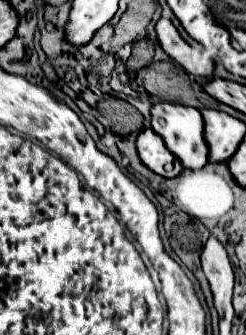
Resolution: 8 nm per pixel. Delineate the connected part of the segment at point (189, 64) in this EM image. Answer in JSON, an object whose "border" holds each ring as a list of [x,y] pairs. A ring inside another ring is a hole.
{"border":[[[160,18],[158,20],[156,34],[158,34],[158,42],[166,50],[166,54],[172,56],[174,62],[178,62],[188,74],[212,78],[214,68],[216,68],[214,58],[210,54],[206,54],[204,50],[198,50],[198,48],[190,46],[180,36],[180,32],[176,30],[176,26],[172,24],[170,18]]]}

